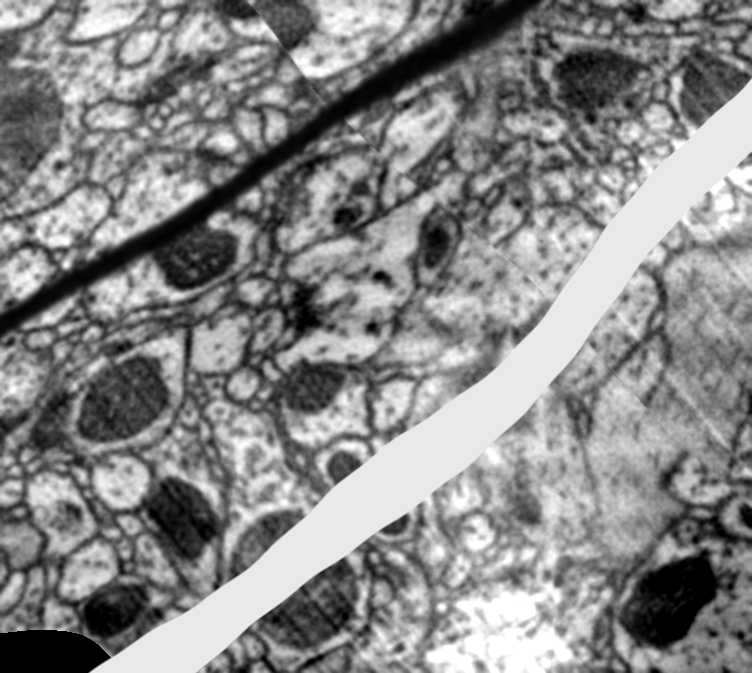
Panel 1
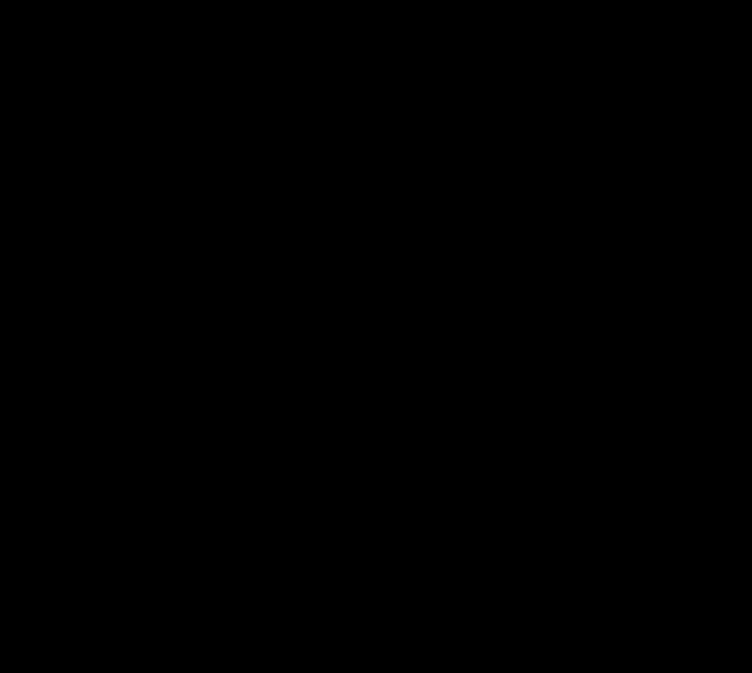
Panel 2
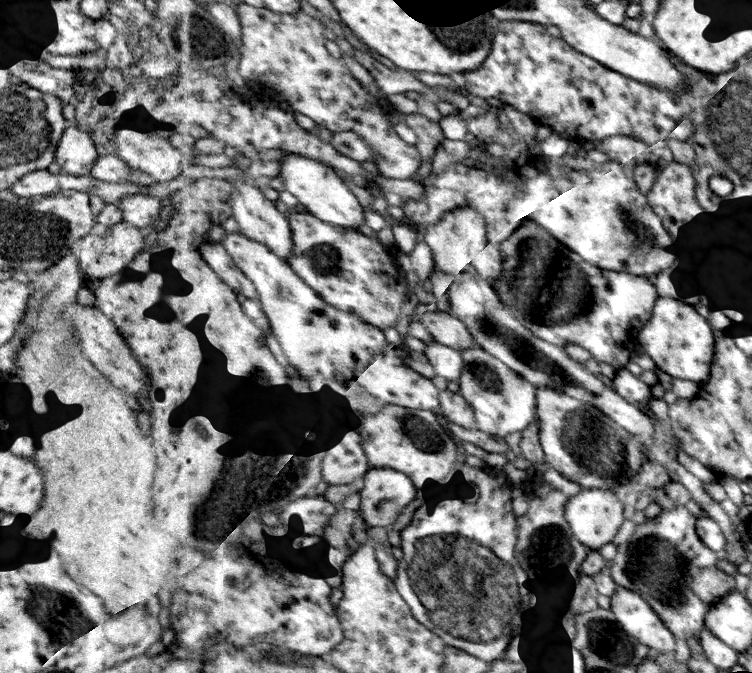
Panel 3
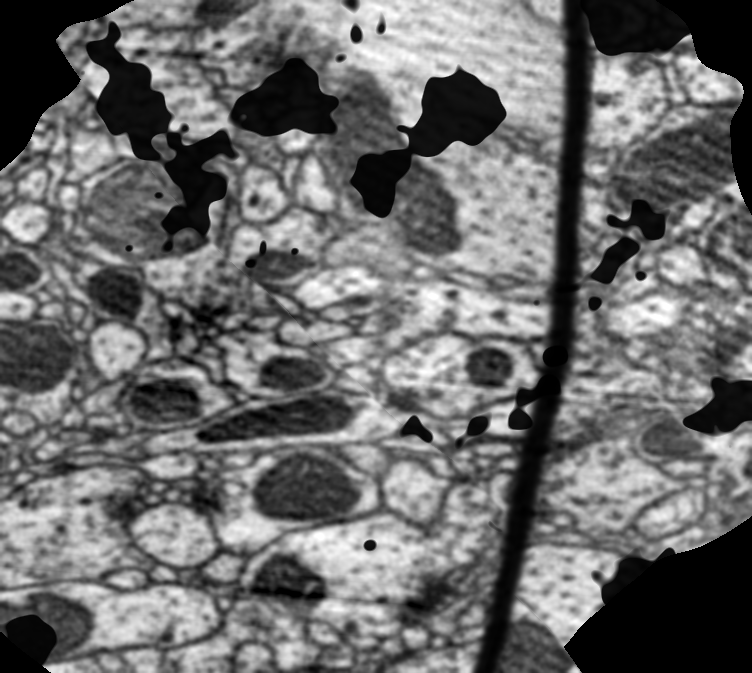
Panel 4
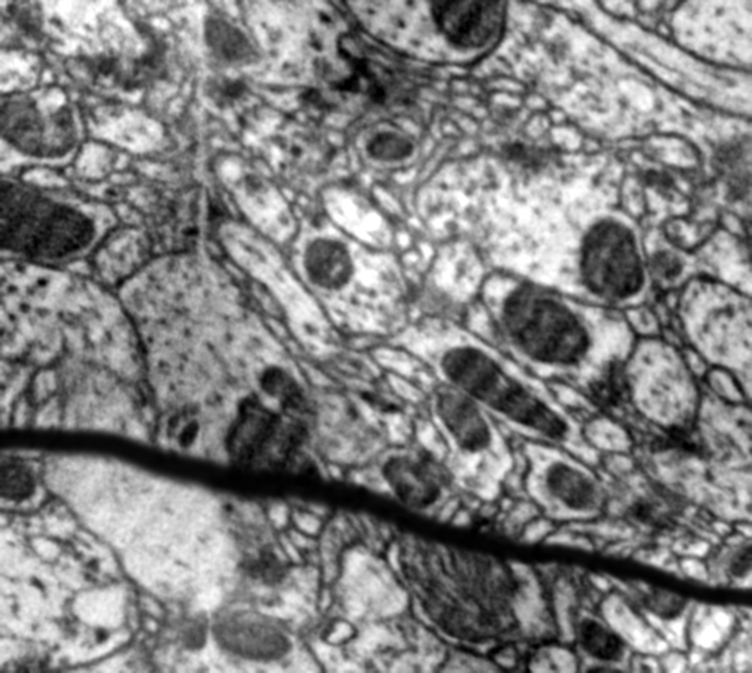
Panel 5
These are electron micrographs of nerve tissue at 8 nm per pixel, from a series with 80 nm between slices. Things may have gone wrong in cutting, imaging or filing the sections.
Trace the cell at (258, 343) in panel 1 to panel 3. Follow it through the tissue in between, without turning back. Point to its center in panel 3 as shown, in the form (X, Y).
(448, 363)

